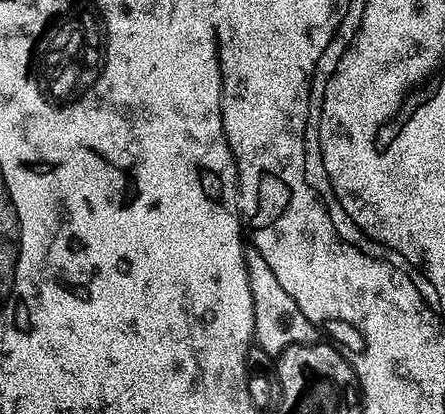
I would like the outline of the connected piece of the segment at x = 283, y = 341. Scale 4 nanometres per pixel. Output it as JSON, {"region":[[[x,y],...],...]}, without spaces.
{"region":[[[253,247],[246,253],[246,266],[249,269],[249,281],[252,289],[254,310],[256,311],[256,327],[254,328],[255,342],[259,350],[267,357],[276,359],[280,357],[284,350],[292,346],[315,345],[321,340],[319,326],[312,323],[292,295],[288,295],[284,287],[277,282],[276,275],[268,267],[260,251]]]}

